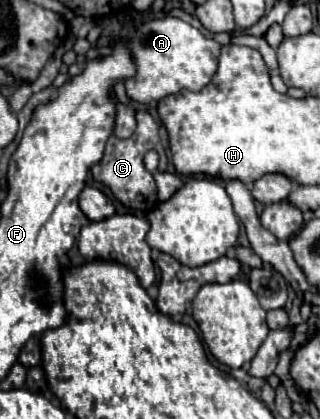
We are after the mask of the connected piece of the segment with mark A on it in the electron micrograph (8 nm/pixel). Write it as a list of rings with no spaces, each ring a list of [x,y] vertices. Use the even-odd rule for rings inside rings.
[[[175,16],[153,18],[141,26],[131,38],[131,50],[137,64],[137,74],[125,80],[127,96],[133,102],[149,104],[157,102],[177,90],[201,90],[211,82],[217,72],[217,58],[221,52],[221,44],[213,38],[203,36],[193,24],[183,22]]]

